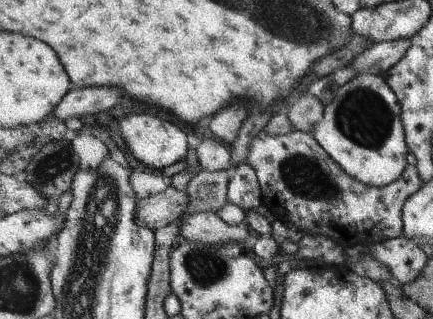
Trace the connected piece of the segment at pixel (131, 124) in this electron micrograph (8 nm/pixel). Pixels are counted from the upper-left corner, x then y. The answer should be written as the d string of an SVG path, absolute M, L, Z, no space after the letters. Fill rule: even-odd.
M133 114L127 117L122 123L123 135L127 138L127 147L130 152L148 169L166 171L175 164L181 164L189 152L187 144L187 134L171 120L155 116L155 114Z

